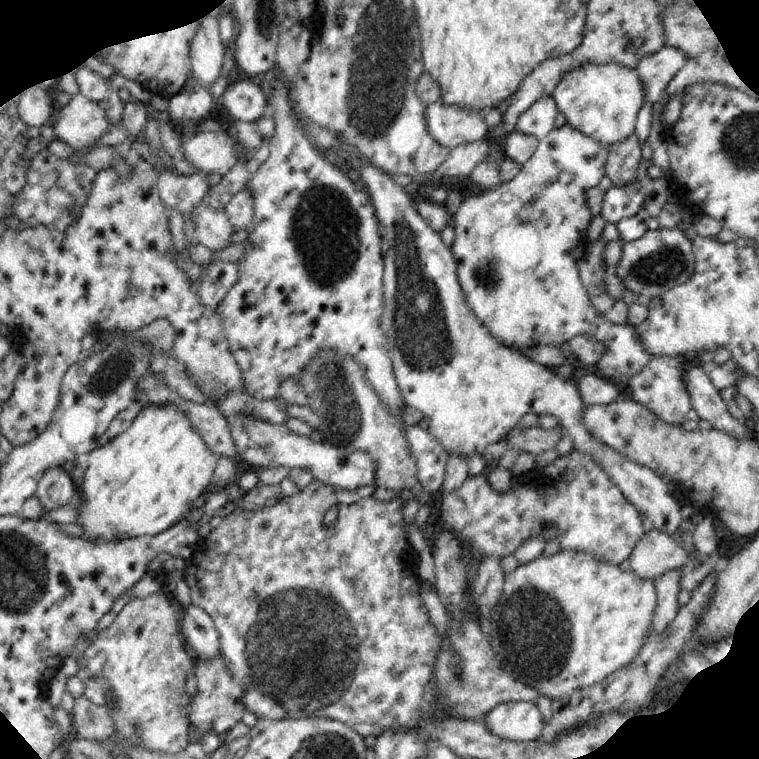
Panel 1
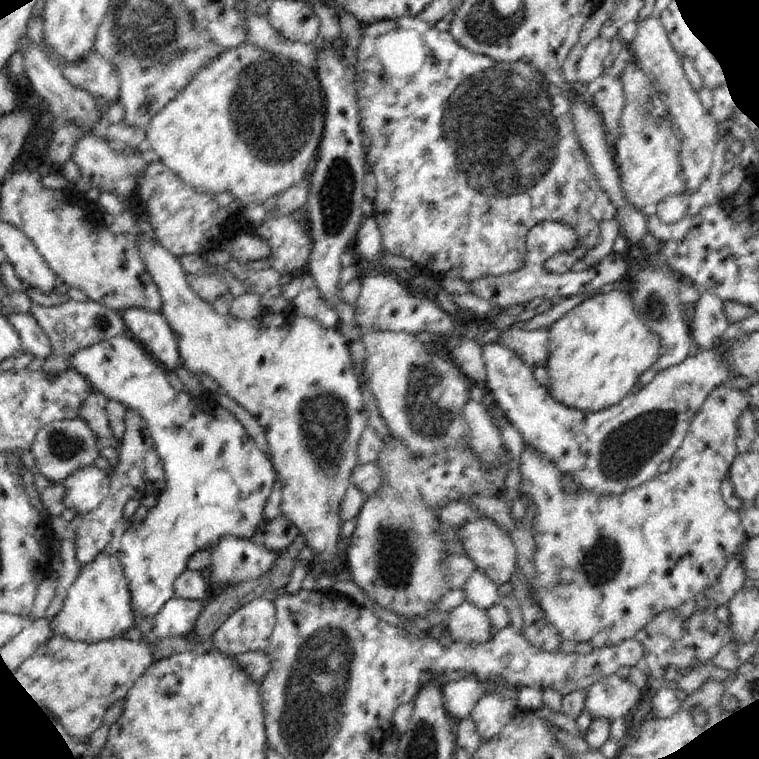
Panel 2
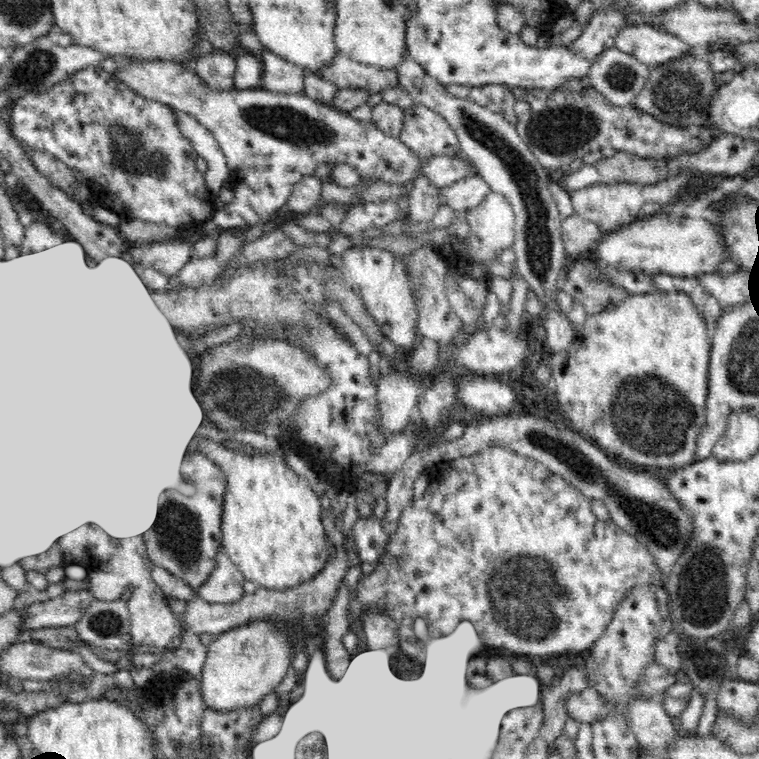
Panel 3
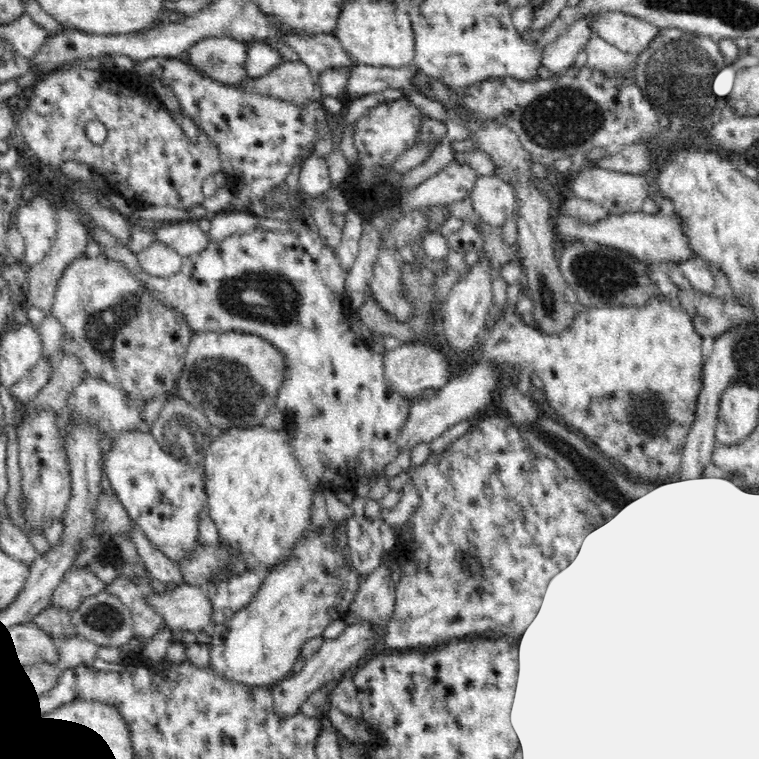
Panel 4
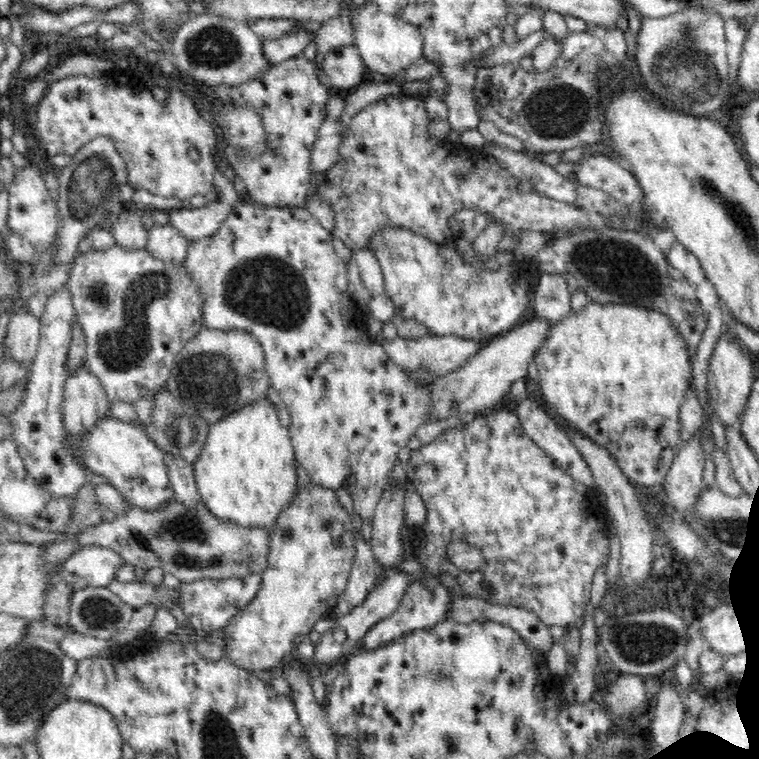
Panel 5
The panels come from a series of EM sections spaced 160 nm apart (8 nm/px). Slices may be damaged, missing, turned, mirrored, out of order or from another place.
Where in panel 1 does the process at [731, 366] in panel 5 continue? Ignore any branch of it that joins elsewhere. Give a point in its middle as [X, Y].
[516, 722]

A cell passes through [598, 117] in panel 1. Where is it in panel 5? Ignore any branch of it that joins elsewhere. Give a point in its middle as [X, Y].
[387, 44]

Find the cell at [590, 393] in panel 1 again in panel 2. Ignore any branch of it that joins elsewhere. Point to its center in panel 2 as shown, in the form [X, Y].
[148, 327]

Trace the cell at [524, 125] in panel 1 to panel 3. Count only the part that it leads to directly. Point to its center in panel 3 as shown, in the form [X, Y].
[280, 76]

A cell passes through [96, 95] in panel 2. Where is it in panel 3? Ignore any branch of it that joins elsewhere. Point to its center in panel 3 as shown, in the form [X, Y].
[737, 290]

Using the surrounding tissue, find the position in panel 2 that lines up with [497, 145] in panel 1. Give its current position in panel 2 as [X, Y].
[222, 589]

